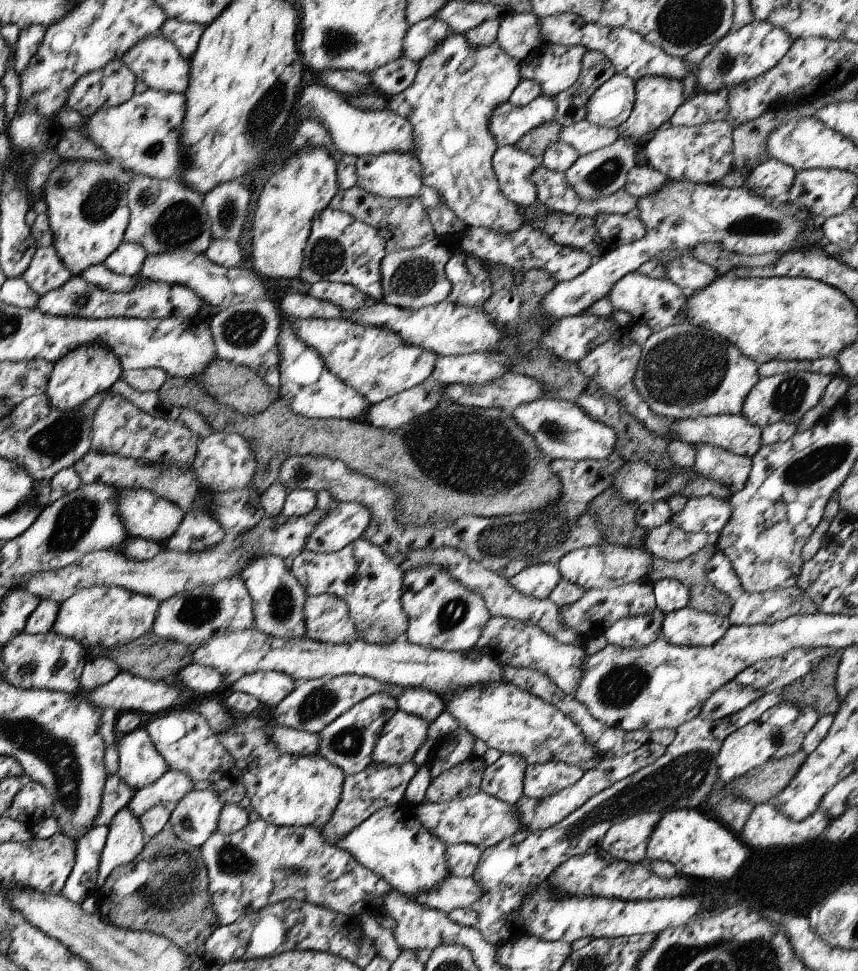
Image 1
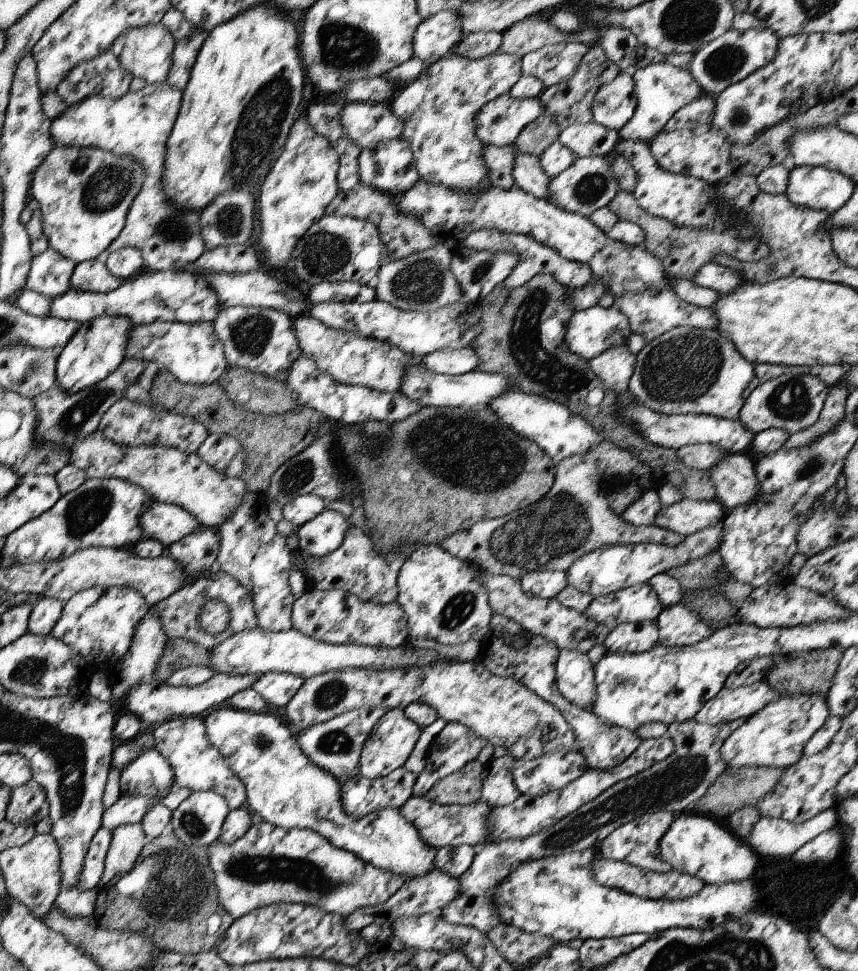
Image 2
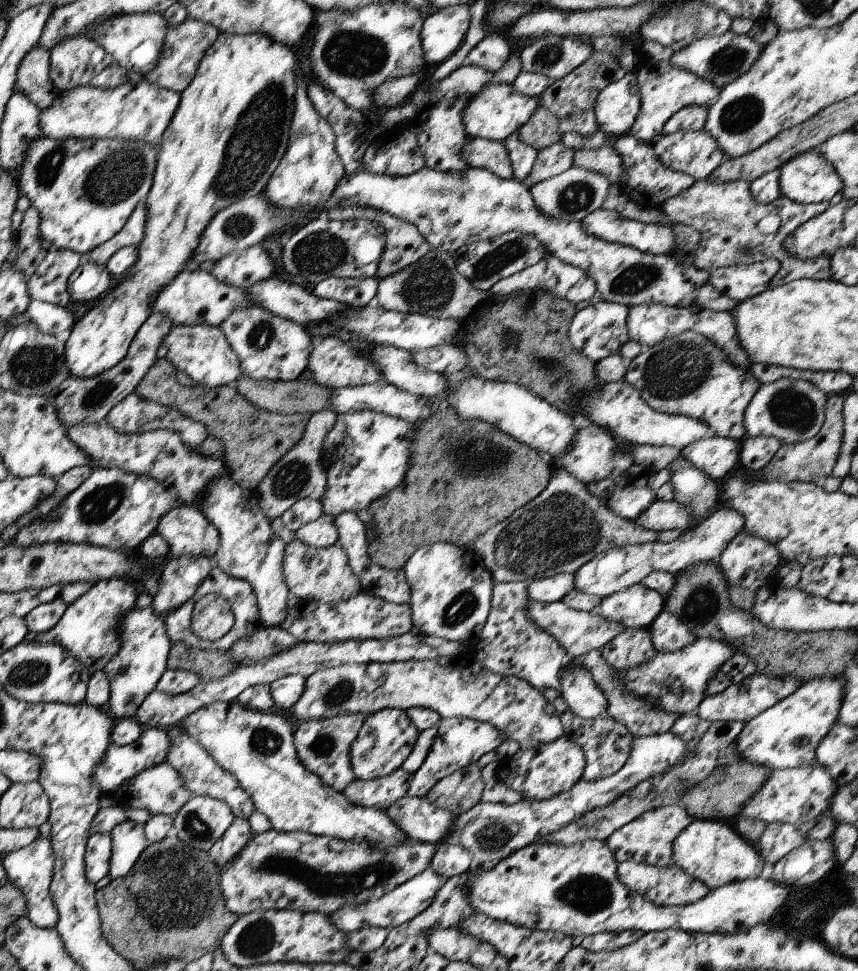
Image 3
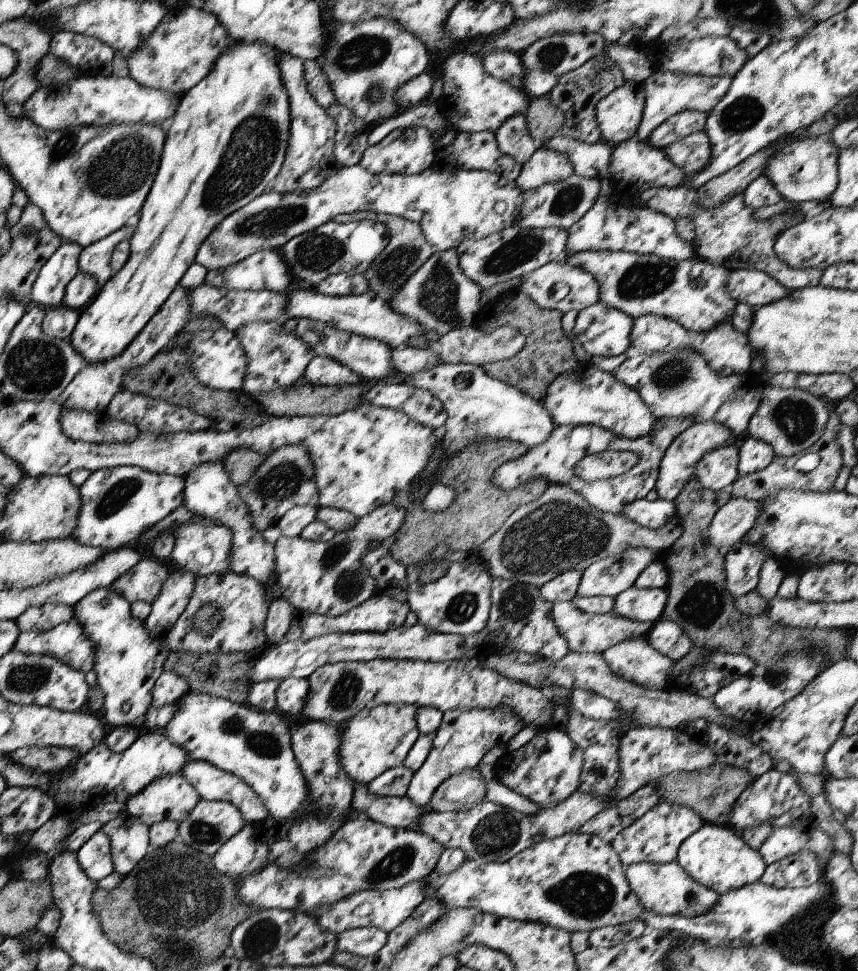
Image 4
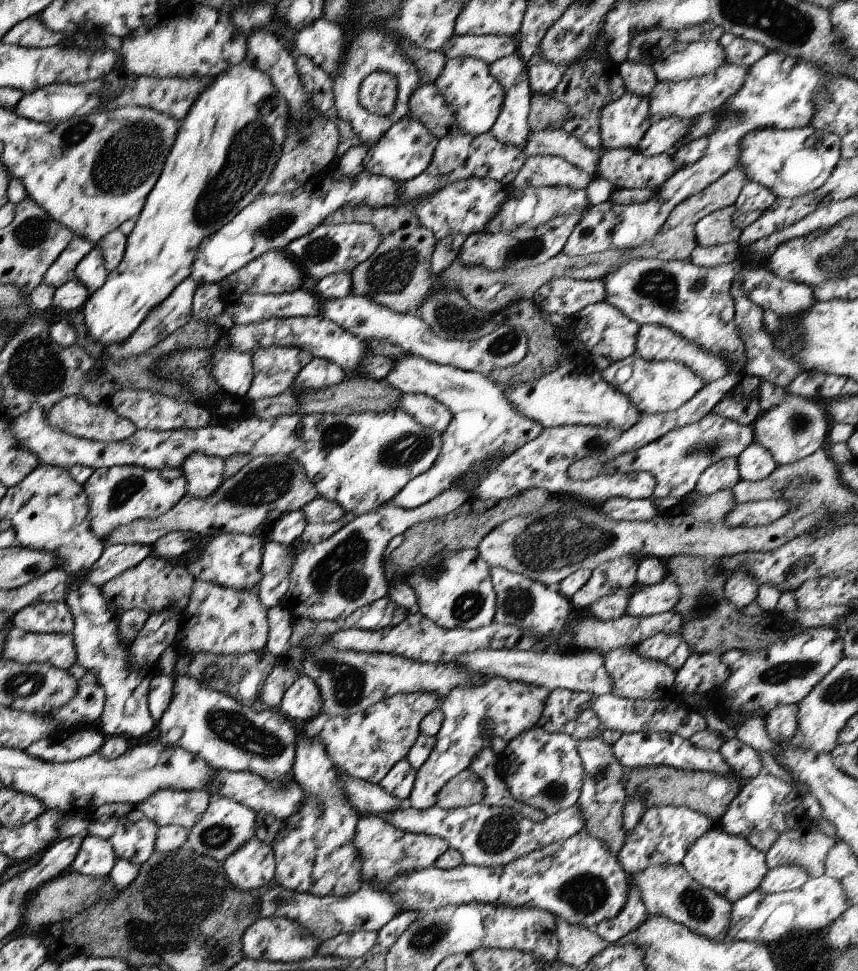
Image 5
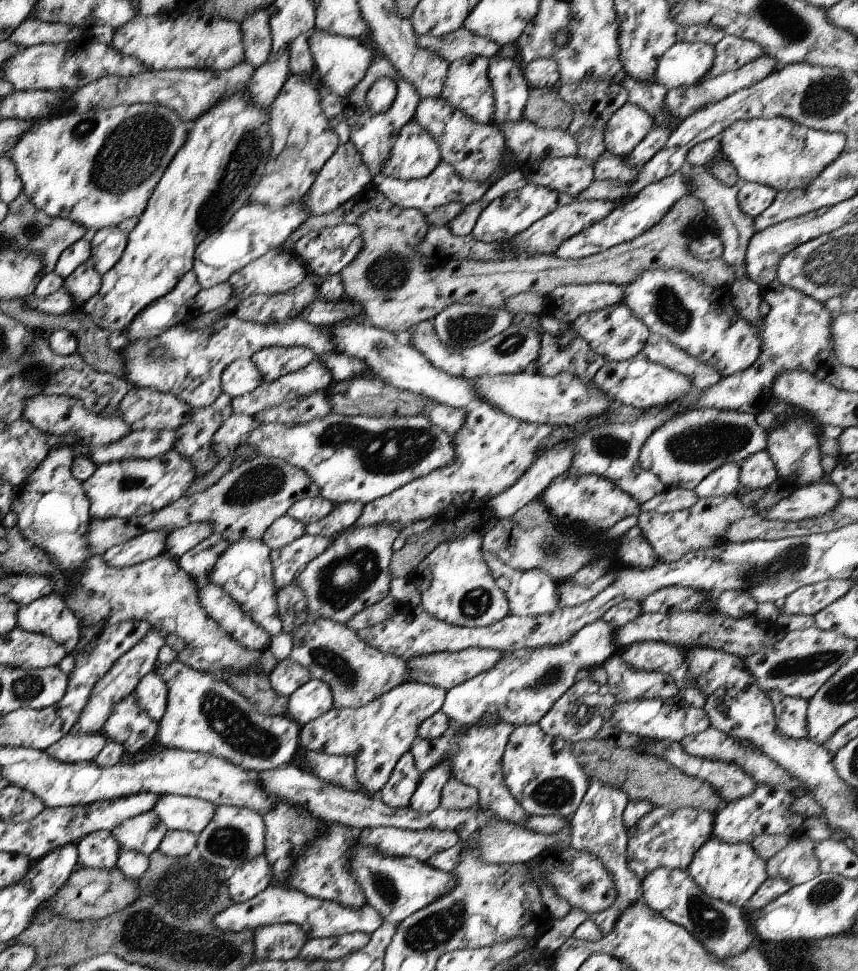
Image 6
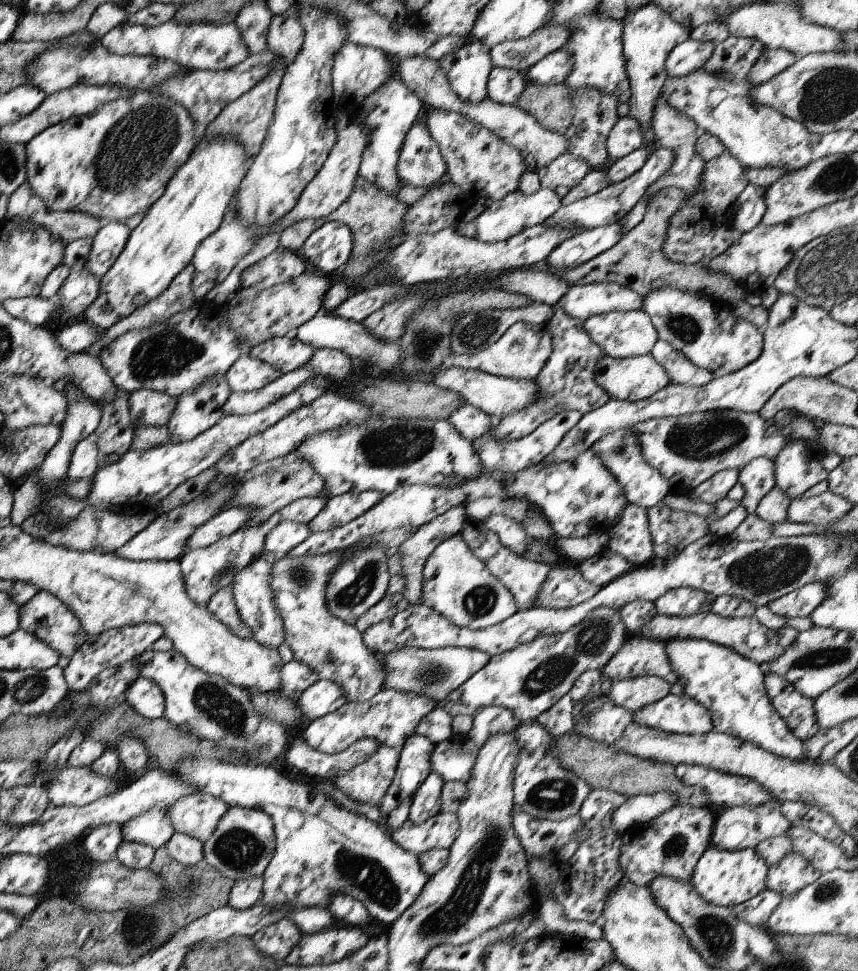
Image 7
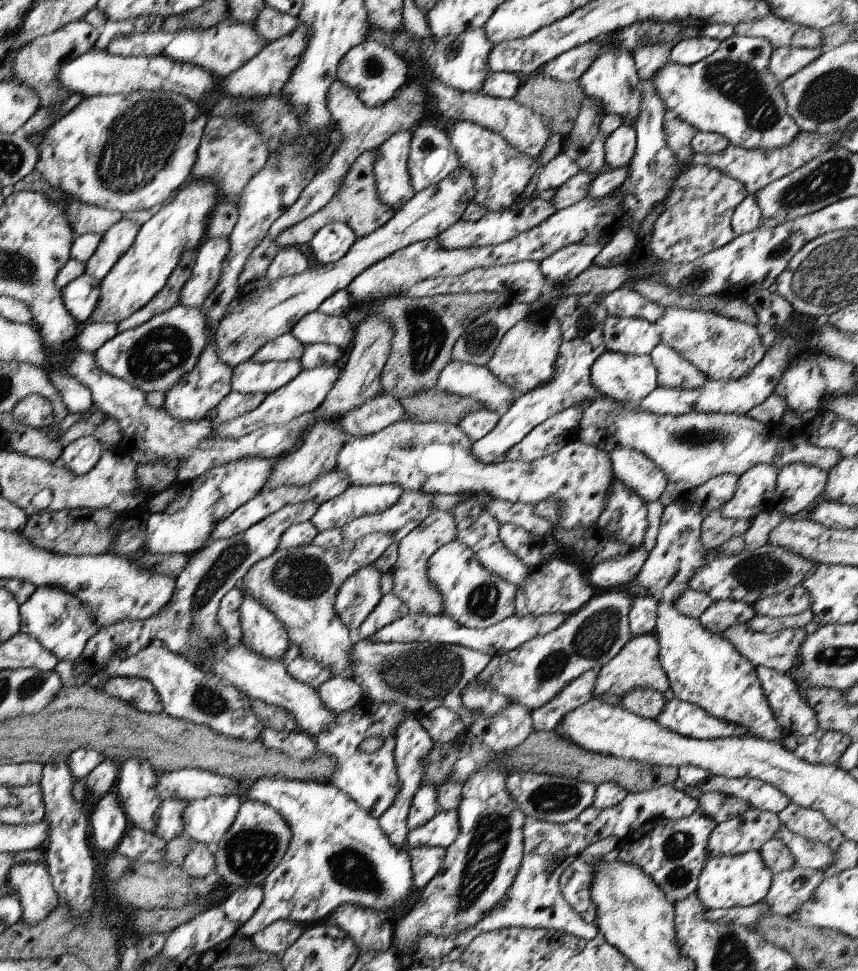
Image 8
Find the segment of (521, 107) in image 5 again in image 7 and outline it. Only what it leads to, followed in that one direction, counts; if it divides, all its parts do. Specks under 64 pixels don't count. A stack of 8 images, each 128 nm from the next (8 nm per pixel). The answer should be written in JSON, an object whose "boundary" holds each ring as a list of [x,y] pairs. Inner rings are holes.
{"boundary":[[[492,66],[486,82],[486,97],[499,104],[513,105],[526,83],[523,73]]]}

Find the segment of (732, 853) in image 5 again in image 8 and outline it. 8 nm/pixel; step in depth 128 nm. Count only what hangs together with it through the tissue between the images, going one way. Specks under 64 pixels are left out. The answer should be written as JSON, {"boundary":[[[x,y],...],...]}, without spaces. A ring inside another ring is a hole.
{"boundary":[[[747,851],[738,855],[708,857],[698,876],[696,897],[706,909],[730,909],[748,907],[763,901],[772,881],[772,872],[764,865],[758,851]]]}

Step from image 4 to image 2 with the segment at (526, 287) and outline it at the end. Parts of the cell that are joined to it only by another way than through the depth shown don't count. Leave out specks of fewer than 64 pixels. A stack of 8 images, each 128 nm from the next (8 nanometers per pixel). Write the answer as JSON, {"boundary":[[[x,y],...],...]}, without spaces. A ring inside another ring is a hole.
{"boundary":[[[483,229],[468,234],[461,246],[470,248],[474,251],[488,250],[491,252],[507,251],[515,253],[518,256],[518,262],[514,265],[513,270],[502,280],[499,286],[504,289],[514,289],[522,284],[529,282],[535,275],[551,275],[562,287],[571,289],[582,289],[589,281],[592,280],[592,272],[586,264],[561,258],[552,248],[543,246],[535,242],[529,235],[517,235],[515,233],[500,233],[494,230]]]}

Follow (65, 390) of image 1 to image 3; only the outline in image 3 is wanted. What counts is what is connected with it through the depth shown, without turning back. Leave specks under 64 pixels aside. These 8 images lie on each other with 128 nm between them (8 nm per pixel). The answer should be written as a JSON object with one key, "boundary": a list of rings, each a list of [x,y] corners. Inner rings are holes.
{"boundary":[[[219,33],[199,61],[194,77],[180,92],[177,108],[157,146],[151,188],[146,194],[146,219],[136,259],[123,282],[103,294],[70,328],[64,342],[68,376],[82,379],[114,367],[126,355],[137,329],[150,315],[152,300],[191,260],[203,229],[213,215],[241,198],[262,194],[288,143],[296,90],[295,51],[261,33]]]}

